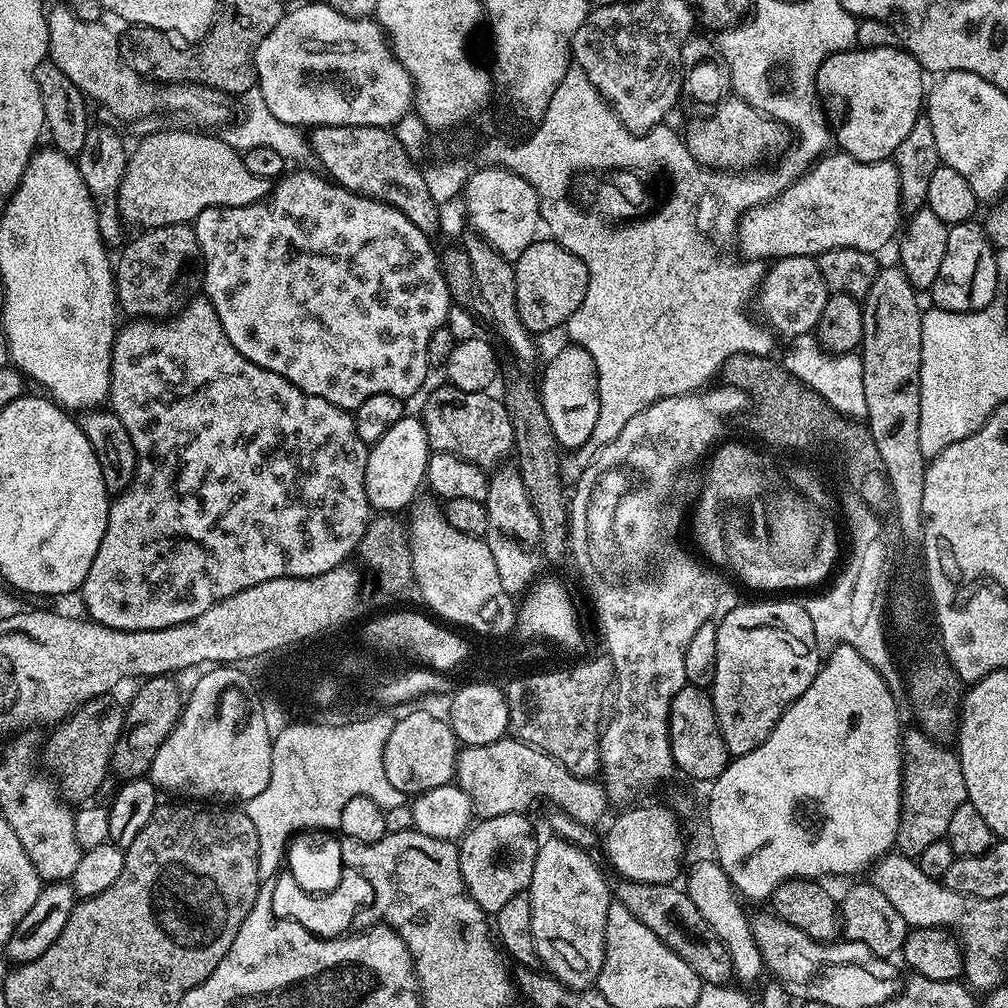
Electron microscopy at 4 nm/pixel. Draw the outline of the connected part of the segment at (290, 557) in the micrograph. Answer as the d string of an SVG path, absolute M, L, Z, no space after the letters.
M194 298L189 301L184 311L179 313L175 318L165 322L151 322L142 318L133 319L128 325L121 327L116 333L116 341L112 344L112 382L108 391L110 397L111 411L122 422L122 426L126 426L126 434L130 434L130 442L134 442L134 450L136 451L136 473L130 482L130 486L125 492L119 493L109 503L108 521L106 522L106 534L102 534L102 546L98 546L98 554L94 554L94 562L90 562L90 570L86 574L82 585L82 593L84 592L84 604L88 607L87 615L96 623L113 628L114 630L122 630L123 632L145 632L146 630L158 630L159 628L169 628L170 626L178 626L187 620L198 618L198 614L202 614L202 610L210 610L210 606L214 606L219 600L230 598L230 594L246 590L250 586L258 586L258 582L266 582L274 578L282 578L283 576L297 576L298 578L310 578L318 574L326 574L326 570L334 570L341 567L345 563L344 560L348 555L355 553L360 546L360 540L366 534L368 522L370 519L370 505L366 498L366 482L364 475L366 474L366 462L368 461L369 445L363 444L356 433L356 421L351 411L334 406L330 402L326 402L326 398L314 398L307 396L302 390L298 390L298 386L294 386L286 378L282 378L278 374L274 374L270 370L266 370L262 366L258 366L254 362L250 362L237 350L234 342L230 342L230 338L226 338L226 330L222 330L222 322L218 318L218 314L214 310L212 303L207 298Z

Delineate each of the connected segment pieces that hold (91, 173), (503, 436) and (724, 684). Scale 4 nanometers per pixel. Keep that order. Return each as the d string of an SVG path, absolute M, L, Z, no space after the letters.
M106 126L91 127L86 136L86 143L76 157L79 173L90 190L92 201L95 203L96 217L98 218L99 236L105 248L116 252L124 247L124 219L120 213L120 188L125 176L125 166L128 164L128 150L124 148L123 140Z
M451 386L443 387L434 389L424 404L422 419L429 449L454 454L485 470L500 466L495 464L502 463L507 456L509 459L514 452L514 430L503 399L496 397L495 400L488 390L467 392Z
M764 598L761 604L740 604L730 609L724 617L721 615L716 626L718 670L714 670L710 695L722 742L726 742L726 750L732 758L750 754L750 750L758 750L758 746L770 738L784 711L799 696L806 694L810 682L814 682L820 672L822 651L815 640L810 614L801 601L780 599L784 598Z

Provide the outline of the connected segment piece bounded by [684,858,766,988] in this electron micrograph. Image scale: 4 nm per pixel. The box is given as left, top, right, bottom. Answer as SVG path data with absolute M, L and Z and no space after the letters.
M715 859L698 860L688 872L684 889L690 900L698 907L702 918L724 945L731 960L735 981L743 987L750 988L750 985L759 980L762 972L765 973L766 967L761 957L760 947L756 944L753 923L749 922L742 908L743 903L730 882L729 876Z

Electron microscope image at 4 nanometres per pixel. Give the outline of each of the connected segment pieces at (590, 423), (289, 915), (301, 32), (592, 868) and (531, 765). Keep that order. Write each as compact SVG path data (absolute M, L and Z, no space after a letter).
M582 347L564 348L544 368L544 377L538 380L540 401L546 410L546 418L550 418L550 430L554 430L554 438L561 449L584 448L590 434L594 434L594 422L598 422L600 395L598 394L598 374L594 366L594 358Z
M292 850L285 851L282 871L275 877L272 884L272 909L274 914L279 920L293 920L301 924L306 930L325 938L347 933L353 927L357 914L364 907L366 898L372 895L372 885L368 879L361 875L358 866L350 866L346 876L344 876L342 886L338 888L334 897L310 900L310 898L304 898L305 894L302 894L302 884L298 880L297 863L297 853Z
M326 2L320 4L304 4L301 8L285 11L282 22L278 22L278 26L274 26L274 30L270 30L270 34L266 34L266 38L262 38L262 42L258 46L254 57L256 66L256 79L262 98L266 102L266 106L270 106L274 110L274 114L278 118L282 118L282 122L294 124L297 126L350 126L357 124L358 126L378 126L379 128L391 129L405 115L411 113L414 108L414 83L412 75L402 66L399 57L396 56L393 45L390 43L389 37L375 19L365 18L355 20L346 14L338 14L338 10L334 10Z
M551 838L552 840L543 841L540 844L540 849L536 855L536 861L534 862L534 878L530 882L528 887L528 897L530 898L530 926L532 927L532 938L536 941L536 951L538 953L539 963L542 965L543 971L557 980L558 983L564 984L565 987L570 989L591 989L595 985L596 979L600 977L600 971L602 970L602 962L604 961L604 939L606 938L606 914L610 910L610 906L614 902L614 892L609 886L606 877L600 873L600 868L579 848L579 843L562 840L559 838Z
M515 738L461 747L456 758L455 779L459 788L472 799L481 817L527 813L528 807L541 796L544 800L553 800L559 811L570 818L595 826L603 818L610 801L609 793L601 781L599 784L599 779L570 774L570 770L553 756Z

